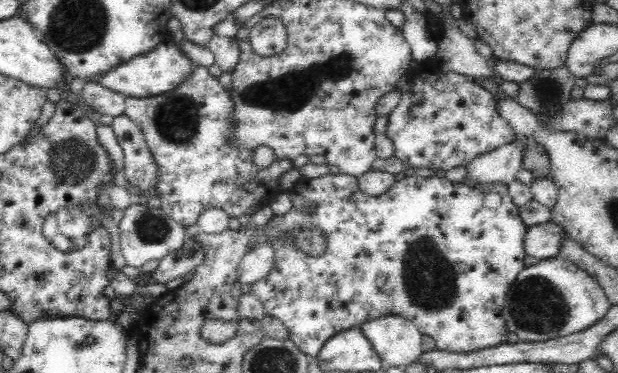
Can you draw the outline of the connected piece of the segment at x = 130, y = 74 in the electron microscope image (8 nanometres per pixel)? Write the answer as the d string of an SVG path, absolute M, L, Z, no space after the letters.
M170 40L158 44L150 50L150 53L133 57L130 61L115 66L90 82L108 88L111 92L122 94L125 98L144 98L176 89L192 73L192 70L191 60L182 55L176 44Z

